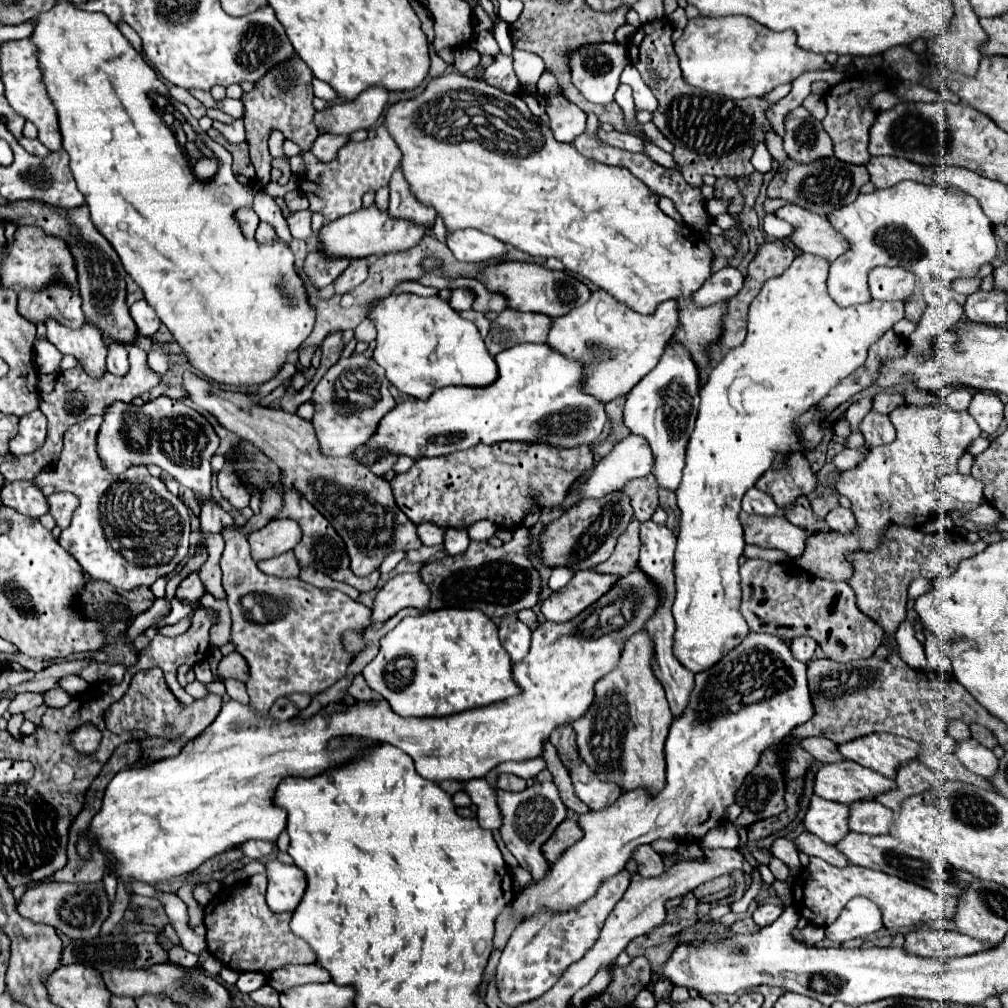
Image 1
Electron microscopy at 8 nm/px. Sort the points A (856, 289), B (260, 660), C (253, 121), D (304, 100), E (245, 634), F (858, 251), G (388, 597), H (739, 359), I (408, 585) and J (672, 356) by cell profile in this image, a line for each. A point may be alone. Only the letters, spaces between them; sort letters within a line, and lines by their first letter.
A F
B E
C D
G I
H
J

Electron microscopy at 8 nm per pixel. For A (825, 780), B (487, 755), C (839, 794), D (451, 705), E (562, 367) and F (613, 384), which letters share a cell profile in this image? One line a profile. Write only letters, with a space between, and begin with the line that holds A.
A C
B
D
E
F

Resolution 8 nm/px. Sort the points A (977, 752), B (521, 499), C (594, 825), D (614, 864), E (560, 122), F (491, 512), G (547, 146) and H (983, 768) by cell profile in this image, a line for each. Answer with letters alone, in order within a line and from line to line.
A H
B F
C D
E
G

